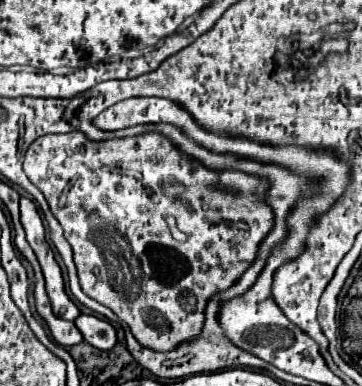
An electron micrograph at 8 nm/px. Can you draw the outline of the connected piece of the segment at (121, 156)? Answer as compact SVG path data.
M71 131L67 135L43 135L27 149L23 169L25 169L27 177L33 181L33 185L37 185L37 189L45 195L45 199L51 207L51 213L55 215L55 219L61 223L61 227L65 231L65 239L69 241L69 245L73 249L73 259L77 265L81 289L91 299L109 307L121 321L125 321L131 327L137 341L149 349L169 351L169 349L173 349L173 345L177 345L177 341L195 337L203 325L203 307L205 307L207 299L213 293L227 289L241 277L241 273L255 259L259 241L273 227L273 211L263 203L265 181L261 181L259 177L253 177L253 175L239 173L239 171L219 171L219 173L209 171L203 165L199 165L199 163L191 161L189 157L185 157L183 153L179 153L159 133L145 133L145 135L137 135L137 137L111 139L111 141L101 141L101 143L87 141L85 135L77 133L77 131Z

